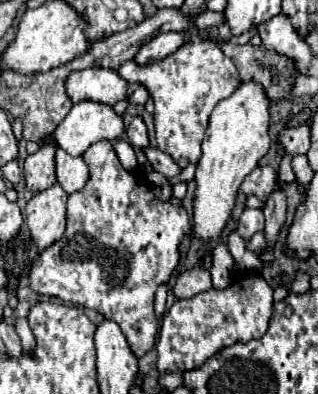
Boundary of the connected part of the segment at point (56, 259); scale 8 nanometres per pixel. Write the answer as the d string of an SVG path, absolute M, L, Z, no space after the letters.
M98 141L84 151L84 161L88 163L90 177L84 189L72 193L66 201L66 233L52 247L44 249L34 261L30 271L30 287L42 295L54 295L62 301L70 301L82 307L96 309L108 319L114 319L128 339L128 345L136 357L144 357L156 343L158 319L152 313L154 293L158 285L168 283L174 269L180 263L178 245L184 235L190 233L190 217L184 207L160 201L152 189L148 189L148 179L140 173L126 171L114 151L110 141Z

